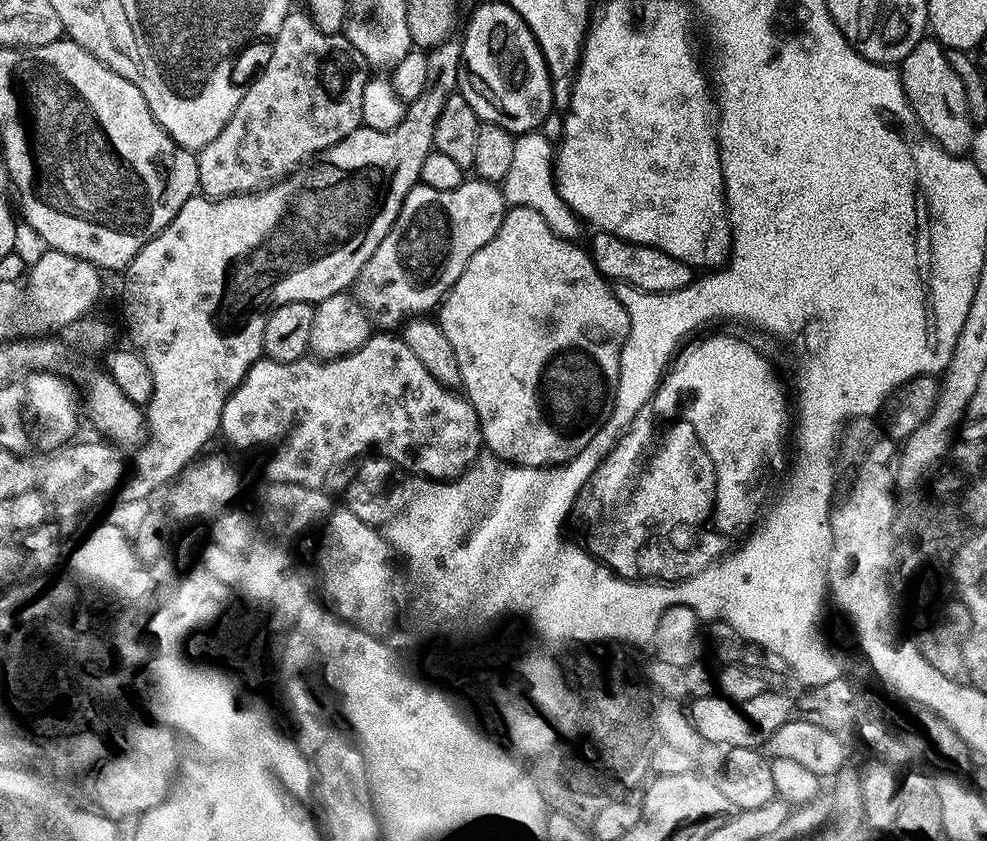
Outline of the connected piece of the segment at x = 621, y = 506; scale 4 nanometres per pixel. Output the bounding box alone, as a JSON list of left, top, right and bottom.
[587,407,726,582]

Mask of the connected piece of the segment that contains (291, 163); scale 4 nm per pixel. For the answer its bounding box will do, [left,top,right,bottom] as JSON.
[196,11,370,198]

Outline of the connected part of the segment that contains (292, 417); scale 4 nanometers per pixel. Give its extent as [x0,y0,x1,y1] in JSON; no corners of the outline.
[219,334,484,488]

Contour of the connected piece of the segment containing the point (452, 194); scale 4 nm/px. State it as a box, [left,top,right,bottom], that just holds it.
[354,178,506,330]

